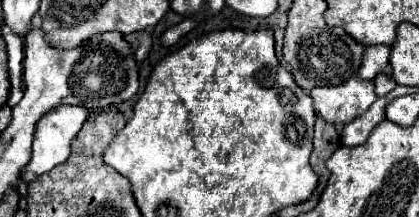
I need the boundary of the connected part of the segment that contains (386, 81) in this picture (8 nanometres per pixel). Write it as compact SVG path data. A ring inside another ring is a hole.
M380 73L380 75L376 75L376 79L374 79L374 85L376 85L376 95L388 95L394 87L396 87L396 81L390 77L390 75L386 75L386 73Z

